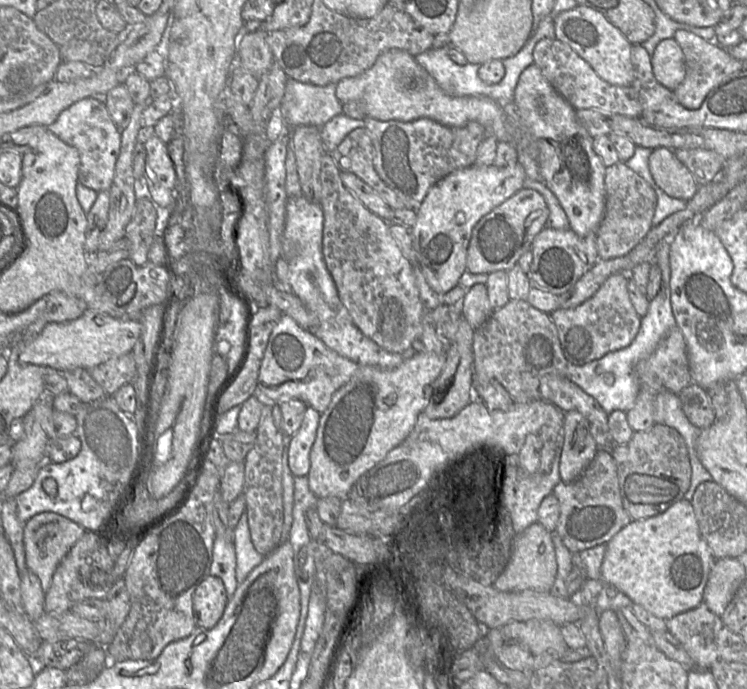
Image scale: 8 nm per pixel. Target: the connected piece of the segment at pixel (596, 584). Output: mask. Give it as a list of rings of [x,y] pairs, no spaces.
[[[681,499],[661,514],[632,520],[606,543],[606,552],[601,566],[601,579],[586,578],[582,587],[570,599],[580,604],[594,604],[603,583],[614,585],[626,594],[633,603],[641,605],[654,616],[668,620],[682,612],[697,607],[703,602],[706,586],[715,557],[702,538],[698,522],[690,501]]]

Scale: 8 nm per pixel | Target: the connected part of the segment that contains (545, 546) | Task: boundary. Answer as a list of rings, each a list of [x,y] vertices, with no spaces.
[[[536,522],[523,532],[514,535],[508,563],[493,586],[502,592],[533,590],[547,593],[550,592],[556,577],[557,560],[552,532]]]

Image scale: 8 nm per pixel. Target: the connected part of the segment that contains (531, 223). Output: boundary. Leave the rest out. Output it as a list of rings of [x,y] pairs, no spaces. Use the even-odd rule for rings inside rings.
[[[522,188],[483,216],[472,230],[467,251],[467,271],[490,274],[509,271],[531,249],[535,236],[547,226],[549,209],[543,196],[534,189]]]

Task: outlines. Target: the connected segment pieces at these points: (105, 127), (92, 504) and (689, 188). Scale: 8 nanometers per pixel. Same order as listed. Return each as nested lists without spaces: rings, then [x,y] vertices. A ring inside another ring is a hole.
[[[94,97],[81,99],[63,110],[48,129],[68,145],[75,147],[80,155],[78,182],[97,191],[110,190],[115,176],[117,159],[121,150],[122,130],[114,123],[106,104]]]
[[[107,396],[104,399],[83,403],[75,418],[77,420],[75,435],[81,441],[81,450],[76,457],[62,463],[45,460],[30,488],[15,497],[17,517],[23,524],[38,513],[54,512],[78,523],[85,531],[96,532],[129,481],[137,457],[138,437],[138,427],[132,417],[119,408],[113,396]],[[46,478],[54,479],[58,485],[55,497],[49,496],[43,489]]]
[[[654,149],[649,157],[649,170],[656,184],[672,198],[689,201],[699,187],[672,149]]]

